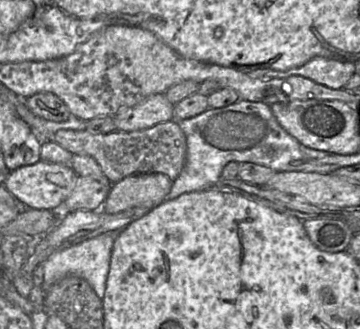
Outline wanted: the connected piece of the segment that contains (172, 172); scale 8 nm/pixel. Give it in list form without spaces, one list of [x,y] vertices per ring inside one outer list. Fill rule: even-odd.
[[[177,120],[163,122],[149,129],[114,131],[108,134],[61,129],[54,134],[52,140],[72,154],[92,156],[112,184],[127,176],[144,173],[162,173],[174,181],[186,162],[186,136]]]

